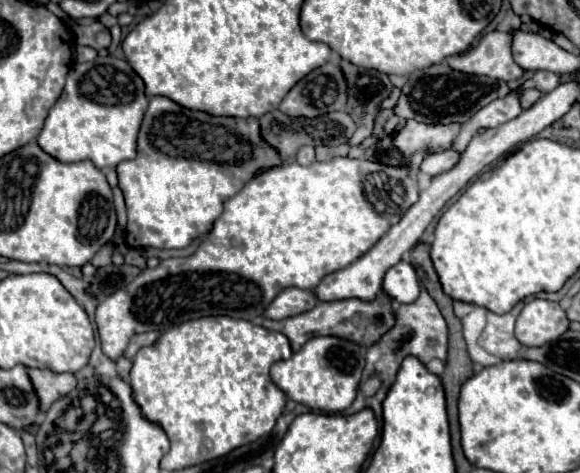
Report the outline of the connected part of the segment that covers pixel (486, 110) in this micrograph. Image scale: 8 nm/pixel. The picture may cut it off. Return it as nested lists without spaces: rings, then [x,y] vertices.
[[[511,91],[507,97],[503,99],[495,99],[493,103],[489,103],[487,107],[483,107],[481,111],[477,111],[463,127],[459,137],[453,143],[455,151],[463,151],[469,141],[473,139],[473,135],[477,135],[481,129],[491,129],[491,127],[499,127],[511,119],[515,119],[521,113],[521,103],[519,103],[519,93]]]

